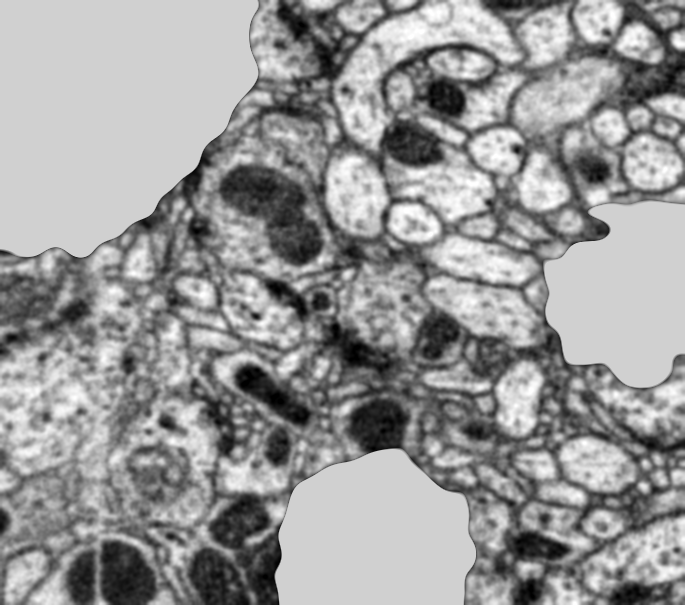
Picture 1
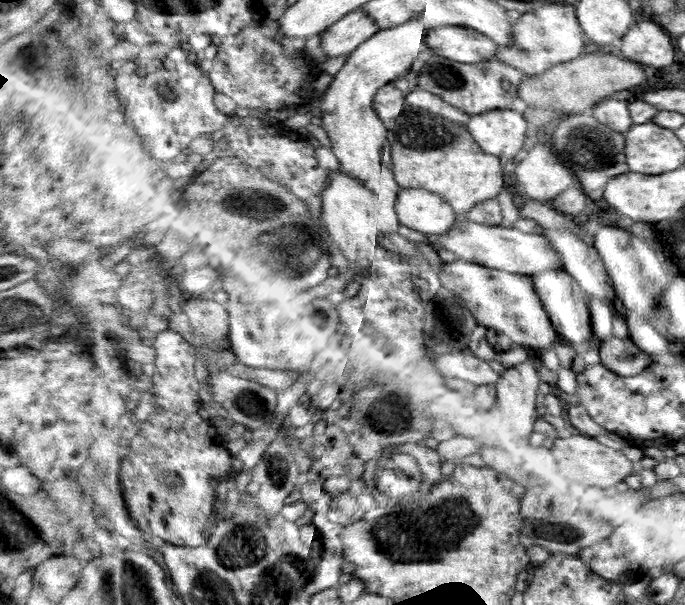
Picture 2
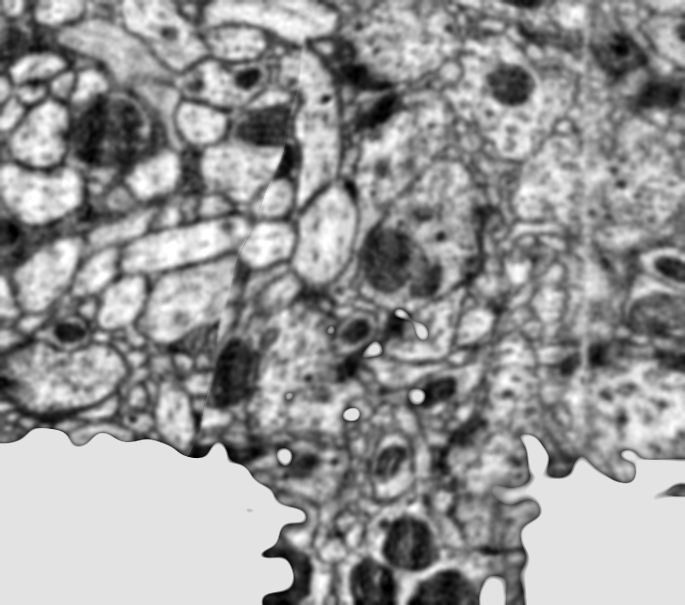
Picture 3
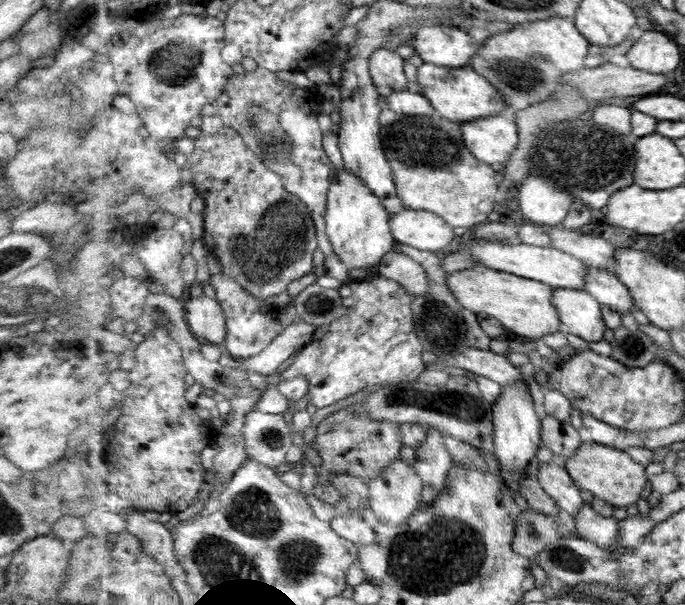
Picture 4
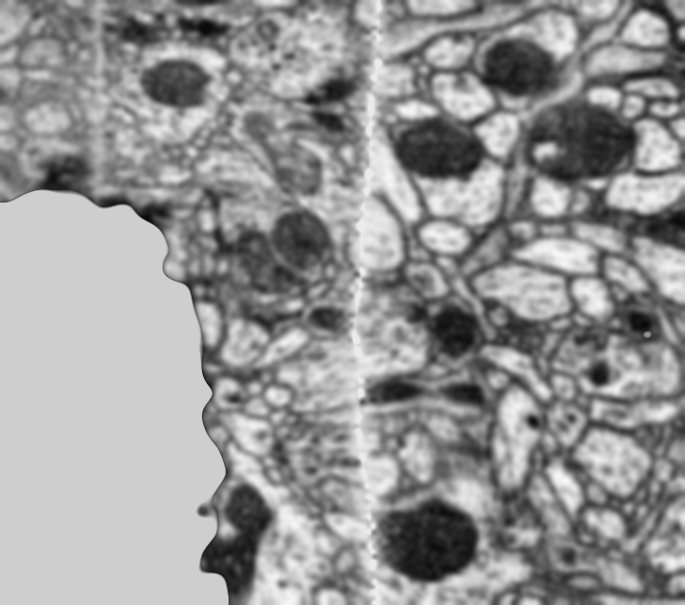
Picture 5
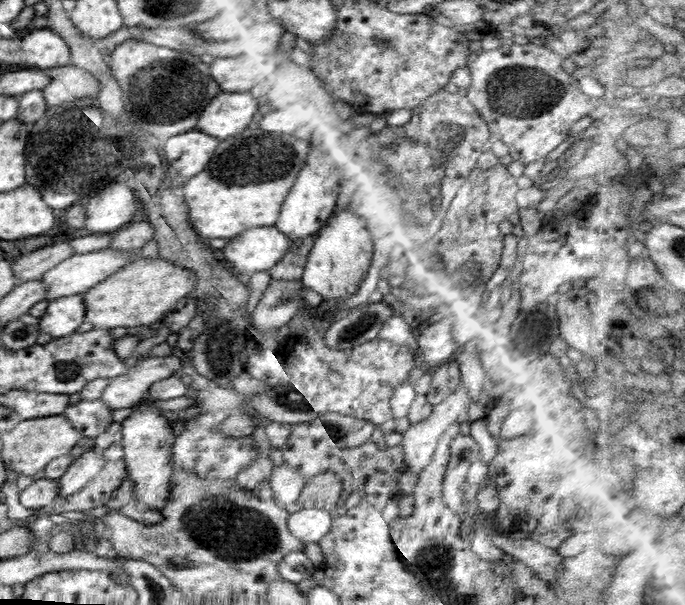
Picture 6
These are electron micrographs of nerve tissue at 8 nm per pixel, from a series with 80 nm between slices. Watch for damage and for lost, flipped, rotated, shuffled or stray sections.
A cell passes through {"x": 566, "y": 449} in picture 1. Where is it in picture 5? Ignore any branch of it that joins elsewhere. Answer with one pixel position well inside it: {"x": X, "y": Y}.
{"x": 618, "y": 462}

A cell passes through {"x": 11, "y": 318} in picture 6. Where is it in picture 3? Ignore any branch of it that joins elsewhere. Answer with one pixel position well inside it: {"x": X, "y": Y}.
{"x": 91, "y": 274}

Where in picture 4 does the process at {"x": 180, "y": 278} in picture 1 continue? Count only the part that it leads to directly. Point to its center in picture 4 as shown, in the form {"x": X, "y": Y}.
{"x": 206, "y": 318}

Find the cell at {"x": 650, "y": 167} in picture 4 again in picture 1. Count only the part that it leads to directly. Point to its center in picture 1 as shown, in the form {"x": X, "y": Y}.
{"x": 652, "y": 164}

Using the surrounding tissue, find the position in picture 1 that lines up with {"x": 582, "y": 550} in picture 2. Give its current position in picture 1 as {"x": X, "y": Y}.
{"x": 581, "y": 567}

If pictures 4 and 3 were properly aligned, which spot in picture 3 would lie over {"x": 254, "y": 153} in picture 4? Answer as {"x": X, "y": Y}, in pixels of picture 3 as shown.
{"x": 425, "y": 179}

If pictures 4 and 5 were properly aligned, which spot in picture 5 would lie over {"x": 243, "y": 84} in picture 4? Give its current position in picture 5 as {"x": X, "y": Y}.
{"x": 248, "y": 108}

